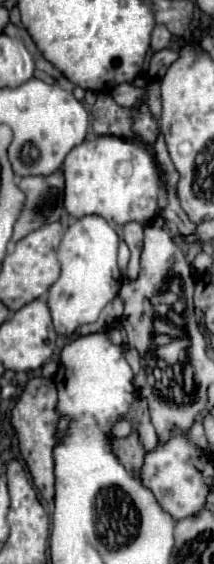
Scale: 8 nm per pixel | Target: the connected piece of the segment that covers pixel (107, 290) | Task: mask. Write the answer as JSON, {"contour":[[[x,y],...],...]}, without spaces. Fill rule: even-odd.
{"contour":[[[83,216],[67,228],[57,250],[61,276],[51,286],[47,298],[53,326],[59,334],[71,336],[81,324],[95,322],[99,312],[119,294],[121,272],[117,268],[117,248],[119,236],[101,216]]]}

